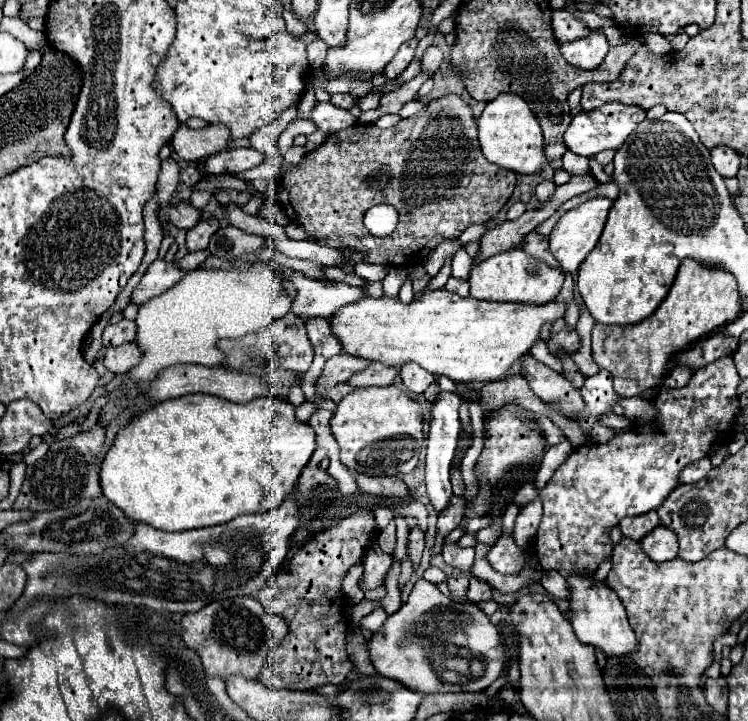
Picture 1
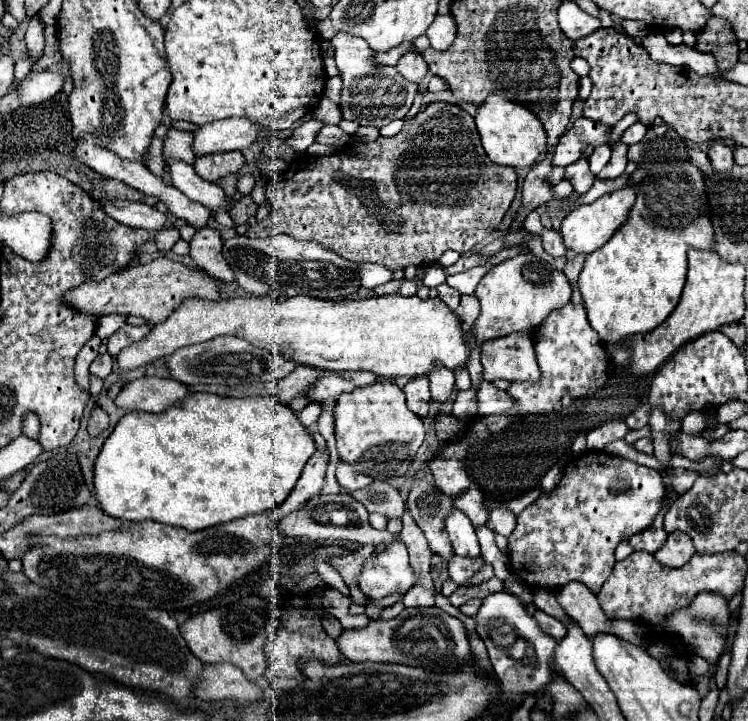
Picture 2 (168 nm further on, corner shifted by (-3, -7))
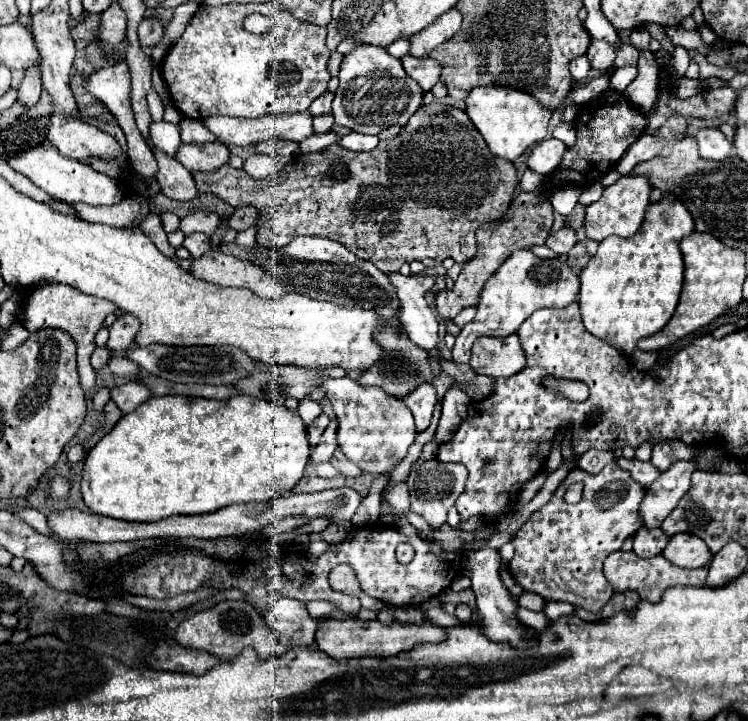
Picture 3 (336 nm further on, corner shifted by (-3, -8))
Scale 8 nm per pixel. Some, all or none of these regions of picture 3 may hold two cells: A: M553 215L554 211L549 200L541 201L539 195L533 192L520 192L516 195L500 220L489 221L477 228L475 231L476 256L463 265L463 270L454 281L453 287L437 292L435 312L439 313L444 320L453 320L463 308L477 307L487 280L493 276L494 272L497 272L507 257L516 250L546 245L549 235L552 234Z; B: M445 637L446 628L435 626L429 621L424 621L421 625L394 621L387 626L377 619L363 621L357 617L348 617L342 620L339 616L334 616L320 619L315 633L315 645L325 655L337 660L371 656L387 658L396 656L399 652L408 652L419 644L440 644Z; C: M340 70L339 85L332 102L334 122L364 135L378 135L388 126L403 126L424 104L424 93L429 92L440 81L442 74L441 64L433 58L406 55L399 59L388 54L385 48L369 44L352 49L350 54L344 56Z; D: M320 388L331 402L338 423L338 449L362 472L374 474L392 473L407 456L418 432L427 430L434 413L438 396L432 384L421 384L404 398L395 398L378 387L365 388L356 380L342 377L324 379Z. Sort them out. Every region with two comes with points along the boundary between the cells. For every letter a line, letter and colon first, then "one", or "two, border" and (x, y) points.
A: one
B: one
C: two, border (400, 58), (404, 71), (424, 92)
D: two, border (402, 399), (402, 402), (413, 416), (417, 432)

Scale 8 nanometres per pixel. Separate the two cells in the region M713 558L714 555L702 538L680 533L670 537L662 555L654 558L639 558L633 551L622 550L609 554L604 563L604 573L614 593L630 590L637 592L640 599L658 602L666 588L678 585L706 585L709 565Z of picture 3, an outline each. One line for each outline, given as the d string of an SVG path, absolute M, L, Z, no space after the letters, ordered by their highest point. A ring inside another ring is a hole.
M687 533L670 537L662 555L682 568L709 567L714 558L702 538Z
M633 551L613 552L609 554L604 563L605 577L613 587L614 593L623 591L634 591L640 596L640 599L649 600L649 602L658 602L666 588L678 585L704 586L708 576L709 567L703 568L682 568L672 562L669 562L663 555L654 556L654 558L639 558Z

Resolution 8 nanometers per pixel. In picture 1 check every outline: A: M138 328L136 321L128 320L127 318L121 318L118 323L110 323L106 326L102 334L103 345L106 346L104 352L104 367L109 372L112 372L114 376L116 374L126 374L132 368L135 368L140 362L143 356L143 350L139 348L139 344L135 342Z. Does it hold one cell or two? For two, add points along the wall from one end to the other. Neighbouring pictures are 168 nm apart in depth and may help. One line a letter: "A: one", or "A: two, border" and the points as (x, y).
A: two, border (134, 341), (125, 341), (120, 345), (107, 347)

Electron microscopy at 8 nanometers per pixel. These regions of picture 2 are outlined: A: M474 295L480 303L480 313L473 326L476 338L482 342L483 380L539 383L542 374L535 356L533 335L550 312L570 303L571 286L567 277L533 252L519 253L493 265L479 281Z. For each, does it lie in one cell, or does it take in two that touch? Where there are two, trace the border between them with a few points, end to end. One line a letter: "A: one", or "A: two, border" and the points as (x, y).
A: two, border (533, 333), (527, 330), (520, 330), (486, 339), (482, 342)

